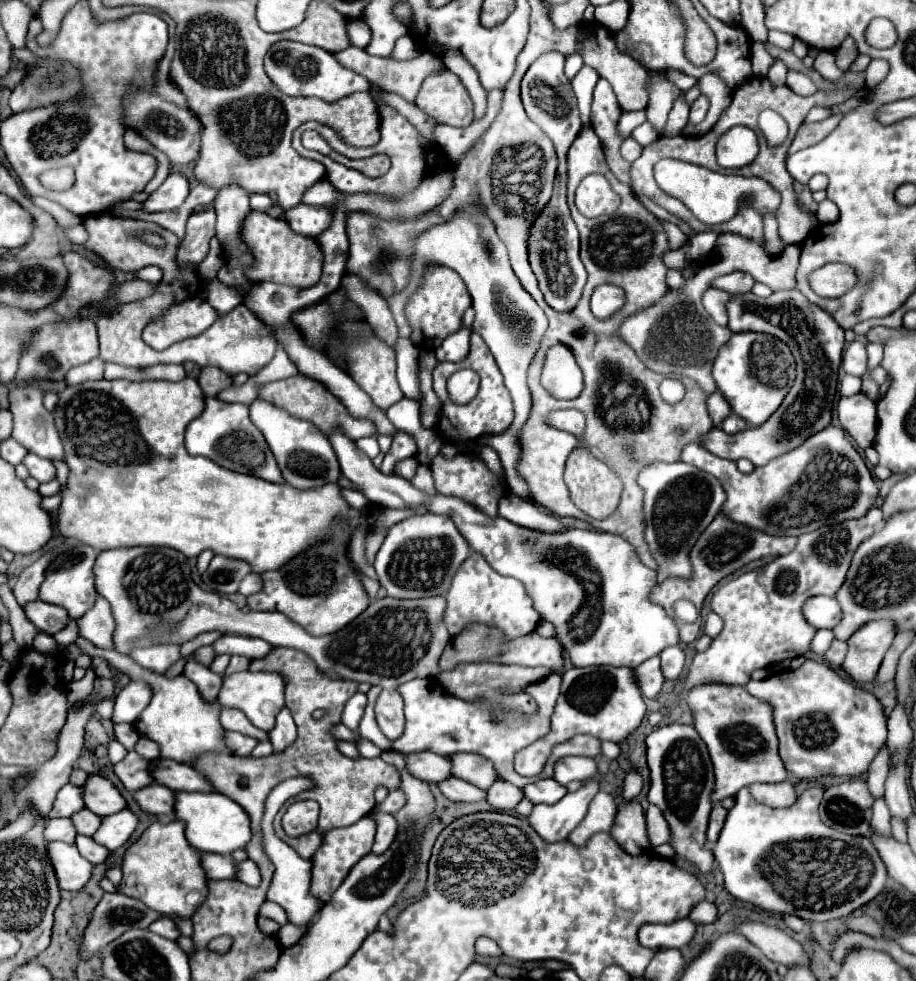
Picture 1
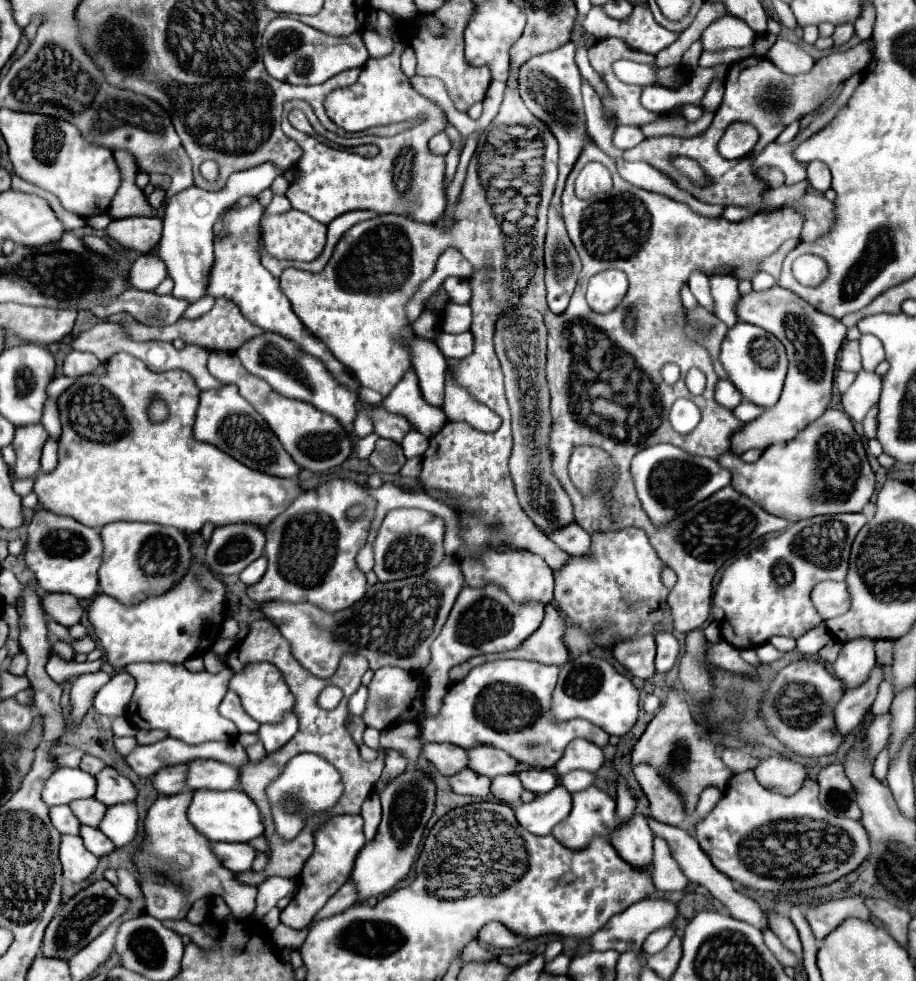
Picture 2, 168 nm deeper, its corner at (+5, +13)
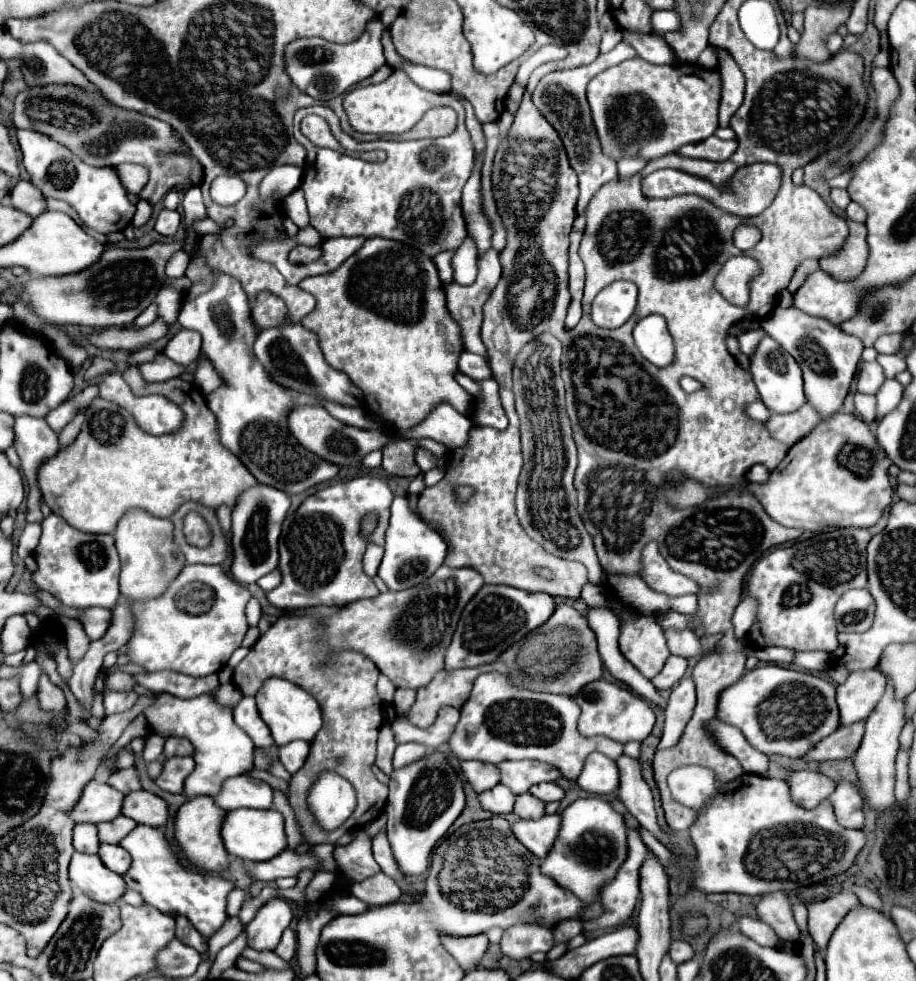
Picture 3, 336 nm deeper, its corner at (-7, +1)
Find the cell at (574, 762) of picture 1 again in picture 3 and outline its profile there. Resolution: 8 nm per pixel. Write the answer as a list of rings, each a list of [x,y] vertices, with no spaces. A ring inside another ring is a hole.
[[[600,753],[588,755],[576,783],[594,795],[608,795],[618,789],[618,767],[612,759]]]

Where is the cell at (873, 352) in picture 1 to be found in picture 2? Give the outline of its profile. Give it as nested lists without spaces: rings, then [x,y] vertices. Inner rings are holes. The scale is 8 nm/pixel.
[[[862,335],[860,337],[860,353],[862,353],[862,367],[874,371],[878,363],[884,361],[884,347],[878,337]]]

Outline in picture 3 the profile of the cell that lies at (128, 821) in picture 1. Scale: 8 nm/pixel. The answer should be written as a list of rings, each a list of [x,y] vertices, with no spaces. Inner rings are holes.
[[[136,825],[120,845],[130,853],[132,867],[126,871],[124,881],[128,889],[140,891],[142,899],[154,905],[166,915],[184,915],[204,937],[210,937],[226,921],[226,897],[234,885],[218,875],[202,875],[200,871],[186,871],[178,865],[176,855],[172,853],[164,833],[150,825]]]

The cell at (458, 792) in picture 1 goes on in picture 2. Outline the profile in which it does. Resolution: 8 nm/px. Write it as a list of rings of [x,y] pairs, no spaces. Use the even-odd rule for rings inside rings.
[[[464,769],[458,775],[450,777],[450,787],[460,795],[472,795],[472,797],[490,795],[490,779],[472,769]]]

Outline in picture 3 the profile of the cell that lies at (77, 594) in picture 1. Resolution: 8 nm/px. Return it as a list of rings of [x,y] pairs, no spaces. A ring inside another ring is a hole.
[[[48,515],[42,521],[42,537],[36,547],[38,569],[32,573],[32,581],[38,589],[48,591],[66,607],[104,607],[112,609],[120,597],[118,573],[120,561],[112,535],[82,533],[68,525],[60,515]]]

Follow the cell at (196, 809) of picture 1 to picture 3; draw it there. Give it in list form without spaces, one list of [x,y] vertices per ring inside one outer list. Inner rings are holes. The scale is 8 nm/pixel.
[[[236,809],[228,811],[228,815],[222,821],[222,839],[226,845],[226,851],[232,857],[240,857],[244,861],[268,861],[276,855],[280,855],[288,841],[284,837],[284,817],[282,813],[274,809]]]

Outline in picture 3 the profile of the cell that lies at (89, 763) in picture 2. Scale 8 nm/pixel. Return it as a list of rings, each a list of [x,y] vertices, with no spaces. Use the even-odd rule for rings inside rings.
[[[130,767],[130,769],[122,769],[122,771],[116,771],[114,775],[108,775],[106,783],[108,783],[108,785],[112,785],[114,789],[122,791],[122,793],[142,789],[140,779],[138,779],[138,773],[136,773],[136,769],[134,769],[134,767]]]

